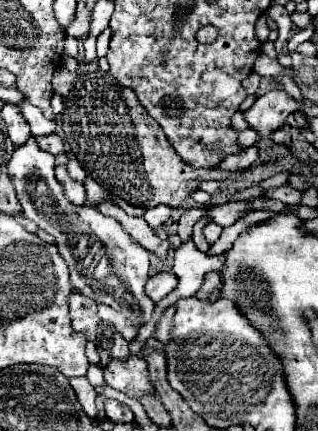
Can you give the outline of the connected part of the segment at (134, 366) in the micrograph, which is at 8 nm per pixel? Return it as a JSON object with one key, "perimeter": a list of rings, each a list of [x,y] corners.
{"perimeter":[[[130,356],[126,362],[108,364],[104,370],[104,380],[108,386],[136,400],[142,400],[146,394],[158,396],[148,374],[148,364],[138,356]]]}

